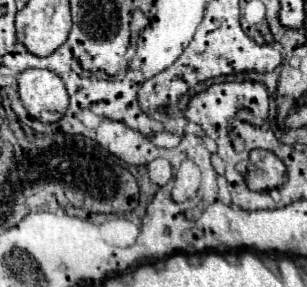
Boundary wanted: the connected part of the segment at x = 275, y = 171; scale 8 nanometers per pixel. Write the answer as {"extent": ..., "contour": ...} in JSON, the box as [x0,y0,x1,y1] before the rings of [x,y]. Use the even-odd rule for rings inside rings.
{"extent":[246,150,286,192],"contour":[[[252,150],[248,158],[246,184],[254,192],[272,190],[282,186],[286,180],[284,162],[270,150]]]}

